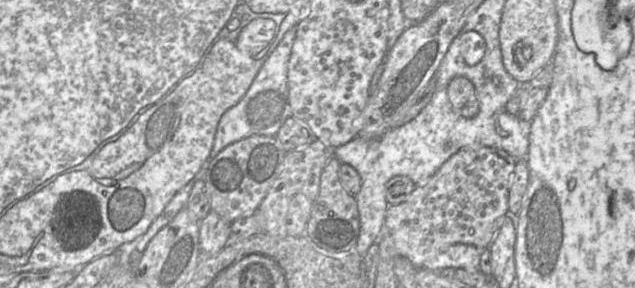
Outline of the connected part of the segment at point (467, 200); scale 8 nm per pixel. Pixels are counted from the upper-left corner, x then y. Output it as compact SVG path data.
M495 147L463 148L452 155L426 182L416 185L406 200L389 205L384 229L393 238L399 255L407 258L417 269L451 245L464 243L488 249L502 218L508 214L508 197L516 159Z

